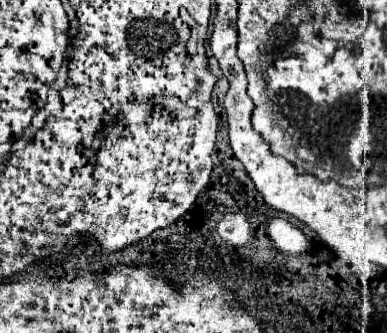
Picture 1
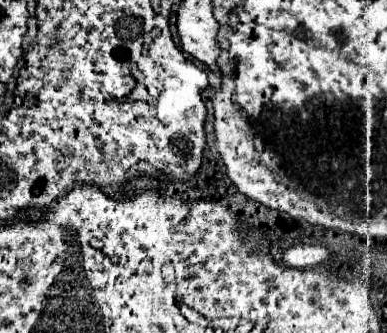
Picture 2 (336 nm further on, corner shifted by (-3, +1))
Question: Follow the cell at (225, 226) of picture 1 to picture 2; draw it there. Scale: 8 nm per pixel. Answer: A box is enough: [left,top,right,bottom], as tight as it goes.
[281,245,329,267]

